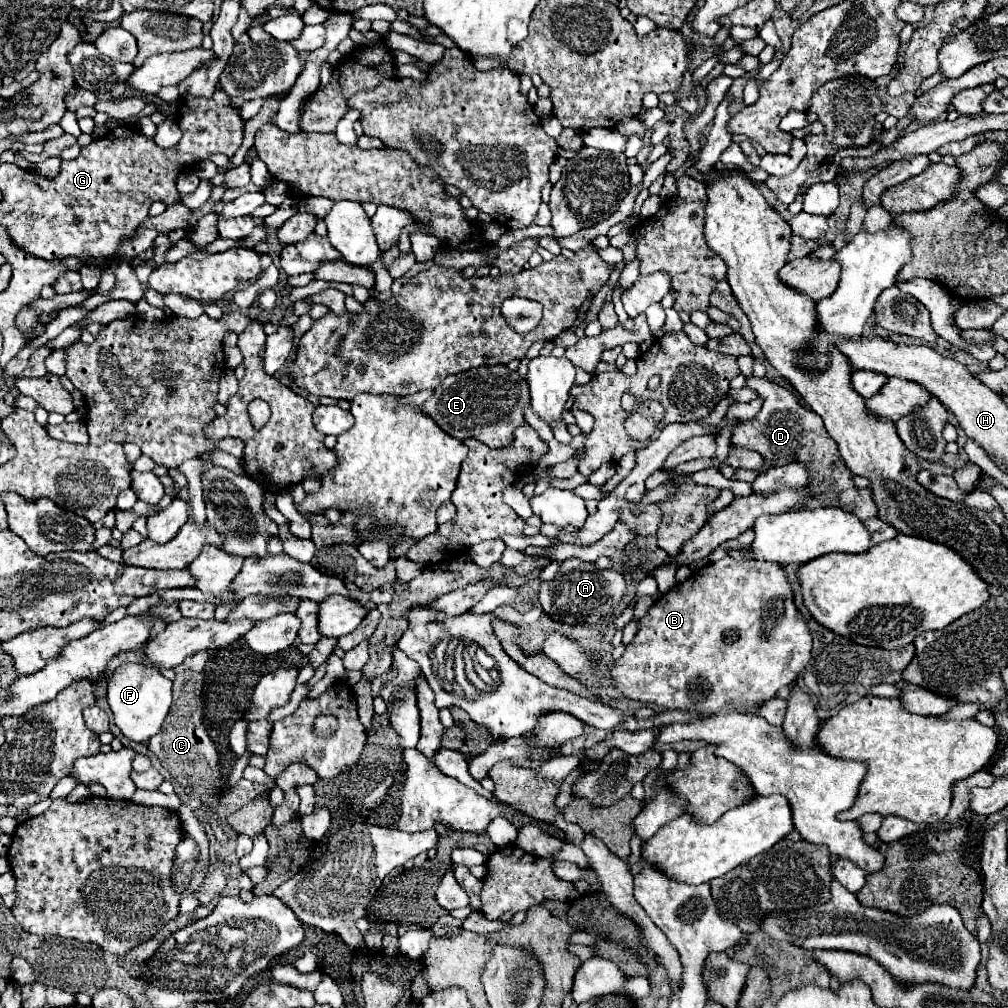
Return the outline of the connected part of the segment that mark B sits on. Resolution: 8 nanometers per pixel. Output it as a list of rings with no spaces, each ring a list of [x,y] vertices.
[[[725,556],[723,560],[707,564],[699,572],[693,572],[691,578],[687,578],[681,584],[677,584],[673,590],[663,594],[649,608],[649,612],[639,620],[639,630],[637,630],[633,642],[625,648],[623,656],[613,662],[613,668],[609,672],[609,680],[611,680],[613,688],[617,688],[625,698],[637,700],[637,702],[643,702],[643,704],[653,704],[653,706],[667,708],[667,710],[679,710],[679,712],[721,712],[723,708],[731,706],[737,712],[755,714],[755,710],[761,704],[765,704],[767,700],[775,698],[777,692],[783,686],[793,684],[797,680],[797,676],[805,670],[809,660],[811,660],[811,634],[809,634],[805,618],[801,616],[801,612],[793,604],[791,586],[789,586],[789,582],[785,578],[783,566],[775,566],[773,562],[735,562],[733,558]]]

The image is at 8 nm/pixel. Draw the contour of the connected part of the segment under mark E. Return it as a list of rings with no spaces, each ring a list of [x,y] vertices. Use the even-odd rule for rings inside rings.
[[[479,366],[445,378],[419,410],[427,414],[441,430],[457,440],[475,438],[489,448],[503,448],[513,442],[513,430],[521,426],[523,408],[529,404],[527,382],[505,366]]]

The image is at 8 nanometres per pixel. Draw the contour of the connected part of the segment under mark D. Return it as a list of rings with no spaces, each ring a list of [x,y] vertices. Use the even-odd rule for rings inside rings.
[[[749,376],[745,380],[745,386],[753,388],[763,398],[763,406],[755,418],[745,420],[733,428],[731,446],[755,450],[765,460],[773,462],[773,466],[787,466],[791,462],[801,462],[807,466],[811,480],[819,480],[819,482],[829,480],[833,466],[839,462],[839,450],[835,440],[827,434],[821,418],[813,410],[801,406],[787,388],[767,378]],[[801,424],[805,426],[801,428]]]

